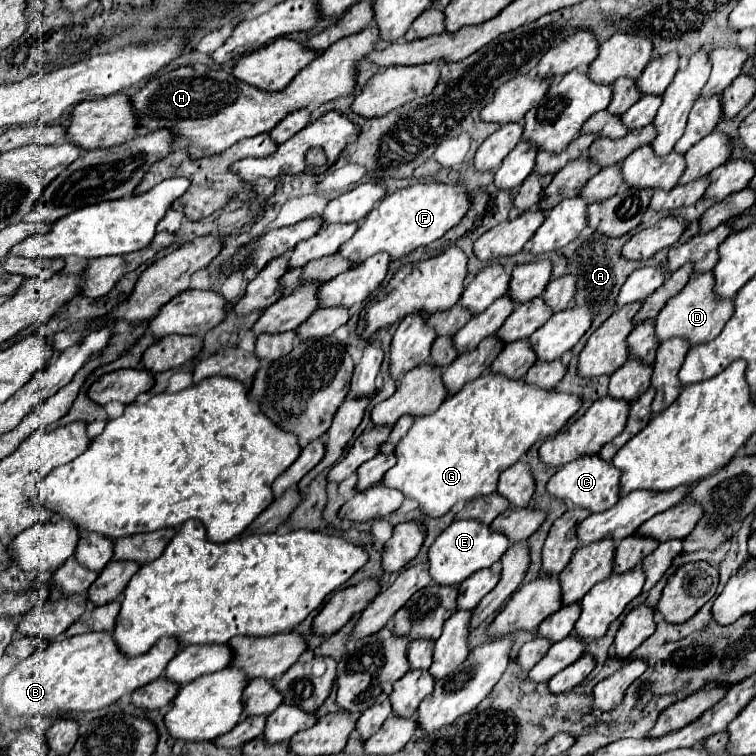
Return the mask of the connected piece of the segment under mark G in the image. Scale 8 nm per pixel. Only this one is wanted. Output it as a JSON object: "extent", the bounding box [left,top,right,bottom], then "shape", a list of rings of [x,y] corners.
{"extent":[384,374,582,518],"shape":[[[482,374],[474,382],[466,384],[456,394],[448,396],[442,406],[426,416],[416,416],[408,434],[396,446],[396,466],[384,476],[384,484],[388,488],[400,490],[406,498],[414,498],[420,502],[420,508],[438,518],[446,514],[458,500],[470,502],[478,496],[486,496],[496,492],[498,476],[516,464],[532,444],[538,440],[546,440],[554,436],[582,406],[580,394],[566,394],[556,390],[544,390],[540,386],[520,380],[512,380],[504,374]]]}

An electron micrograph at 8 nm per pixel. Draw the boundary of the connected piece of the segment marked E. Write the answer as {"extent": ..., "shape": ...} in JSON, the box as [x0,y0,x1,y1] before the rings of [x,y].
{"extent":[428,520,510,584],"shape":[[[456,520],[430,546],[428,562],[430,562],[432,580],[434,584],[460,584],[476,570],[490,568],[494,562],[502,558],[502,554],[508,548],[510,548],[510,540],[504,534],[494,532],[490,526],[478,520]]]}

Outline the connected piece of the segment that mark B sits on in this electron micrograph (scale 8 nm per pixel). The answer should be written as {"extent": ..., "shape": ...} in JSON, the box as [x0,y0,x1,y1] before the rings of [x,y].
{"extent":[2,630,180,716],"shape":[[[102,630],[72,638],[60,636],[20,660],[2,682],[2,702],[10,716],[64,716],[70,712],[100,710],[120,696],[160,678],[162,670],[166,670],[166,662],[170,662],[180,648],[174,638],[162,638],[162,642],[150,648],[150,654],[142,654],[142,658],[122,658],[110,634],[112,632]]]}

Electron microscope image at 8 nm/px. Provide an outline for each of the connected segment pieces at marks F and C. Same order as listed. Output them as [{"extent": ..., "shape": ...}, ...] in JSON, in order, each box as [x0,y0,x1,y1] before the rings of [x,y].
[{"extent":[338,182,470,264],"shape":[[[424,182],[412,184],[408,188],[388,194],[374,210],[360,222],[356,234],[344,242],[338,250],[340,256],[354,260],[356,264],[364,262],[372,254],[388,252],[392,260],[410,254],[420,246],[442,238],[452,226],[456,226],[470,208],[470,196],[462,184],[444,184],[444,182]]]},{"extent":[548,454,622,512],"shape":[[[598,454],[594,456],[582,456],[574,462],[568,462],[562,466],[548,482],[548,492],[566,502],[566,506],[580,506],[588,508],[590,512],[602,512],[614,506],[620,498],[620,476],[622,472],[612,466],[612,462],[602,460]]]}]

